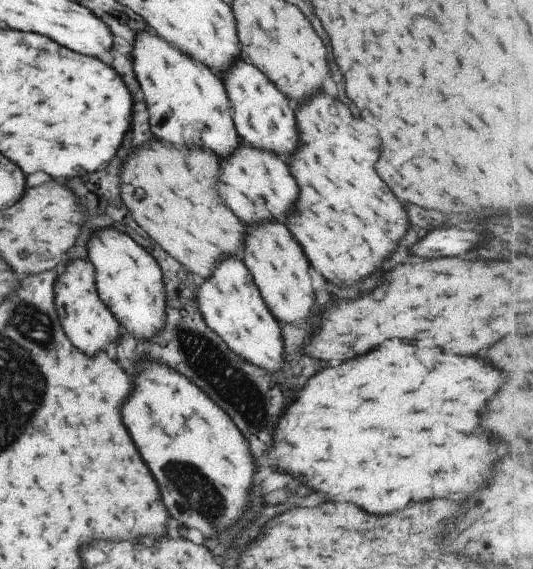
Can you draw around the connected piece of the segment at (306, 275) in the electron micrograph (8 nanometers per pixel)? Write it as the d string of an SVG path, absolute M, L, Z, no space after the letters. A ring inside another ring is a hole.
M264 222L256 226L246 226L242 260L253 276L262 298L270 304L272 314L282 324L310 322L316 310L316 296L310 280L310 264L302 252L302 247L282 222Z

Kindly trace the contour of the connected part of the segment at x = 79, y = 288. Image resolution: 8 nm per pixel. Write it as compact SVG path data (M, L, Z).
M70 260L56 276L53 285L56 310L68 340L86 356L96 356L100 350L106 350L108 342L114 342L121 333L120 322L102 302L95 283L94 266L90 260Z

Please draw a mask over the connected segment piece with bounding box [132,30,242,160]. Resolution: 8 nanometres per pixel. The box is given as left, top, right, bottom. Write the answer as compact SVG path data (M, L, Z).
M144 30L134 38L134 70L140 88L146 96L150 112L152 134L172 146L208 146L220 160L228 158L240 144L236 132L230 100L220 76L200 62L194 62L188 54L180 52L151 30Z

